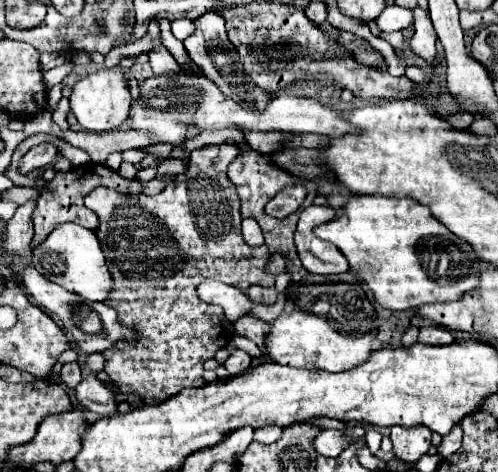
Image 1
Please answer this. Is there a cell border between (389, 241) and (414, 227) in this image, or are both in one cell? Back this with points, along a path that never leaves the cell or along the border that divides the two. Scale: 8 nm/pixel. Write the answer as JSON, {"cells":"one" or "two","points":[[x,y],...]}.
{"cells":"one","points":[[405,233]]}

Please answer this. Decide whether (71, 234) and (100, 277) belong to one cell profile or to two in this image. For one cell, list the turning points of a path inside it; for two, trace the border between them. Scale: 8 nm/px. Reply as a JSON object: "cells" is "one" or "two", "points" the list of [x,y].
{"cells":"one","points":[[79,256]]}

